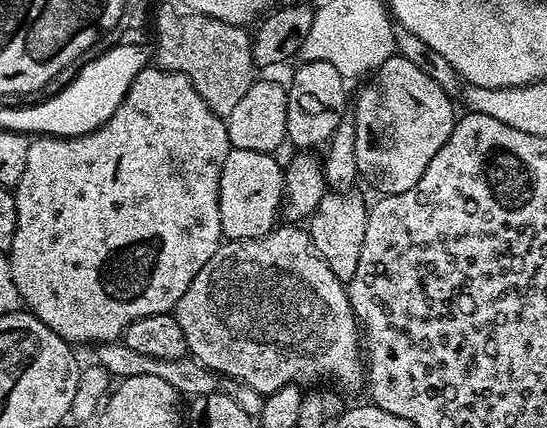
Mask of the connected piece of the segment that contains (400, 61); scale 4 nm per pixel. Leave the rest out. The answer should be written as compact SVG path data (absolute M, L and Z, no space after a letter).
M398 54L391 56L388 61L374 70L373 75L370 77L370 79L372 80L369 81L368 84L360 90L359 97L357 97L356 100L354 97L353 100L353 115L355 117L355 125L357 126L357 166L359 167L359 174L364 181L367 179L368 182L376 188L376 193L382 194L384 196L401 194L401 190L409 190L409 186L414 186L416 184L417 178L421 178L421 174L425 174L425 166L429 166L429 162L433 162L433 154L437 154L437 150L441 150L441 146L445 146L445 142L449 138L449 134L453 134L453 126L455 125L457 119L457 111L455 112L454 106L451 105L454 104L452 97L447 96L445 94L445 90L441 90L441 86L437 86L437 82L433 82L433 78L429 78L429 74L425 74L425 70L417 70L417 66L413 66L413 62L409 62L404 56Z

